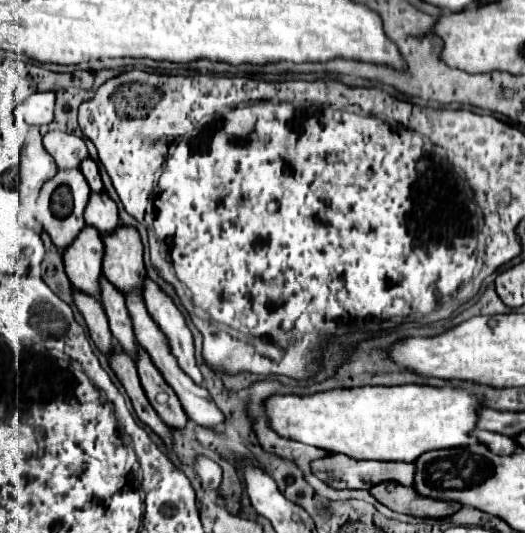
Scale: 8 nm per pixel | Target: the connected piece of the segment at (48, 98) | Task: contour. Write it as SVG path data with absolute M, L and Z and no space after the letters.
M33 93L25 103L23 103L23 115L29 125L41 127L49 125L55 117L55 93Z

